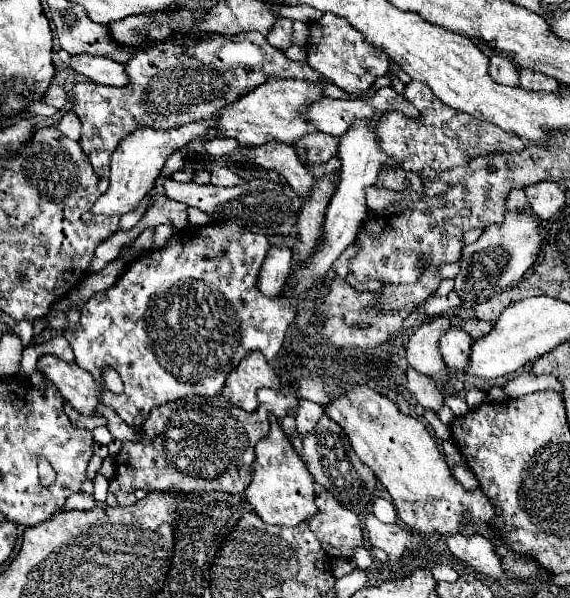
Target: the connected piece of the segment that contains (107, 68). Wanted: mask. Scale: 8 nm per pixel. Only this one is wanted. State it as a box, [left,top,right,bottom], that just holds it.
[70,54,128,86]

